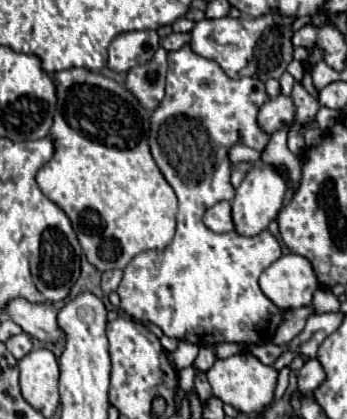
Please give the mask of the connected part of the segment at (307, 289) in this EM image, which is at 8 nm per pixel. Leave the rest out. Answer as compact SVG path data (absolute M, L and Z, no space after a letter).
M285 254L261 274L259 286L277 308L295 310L311 304L319 282L307 258Z

